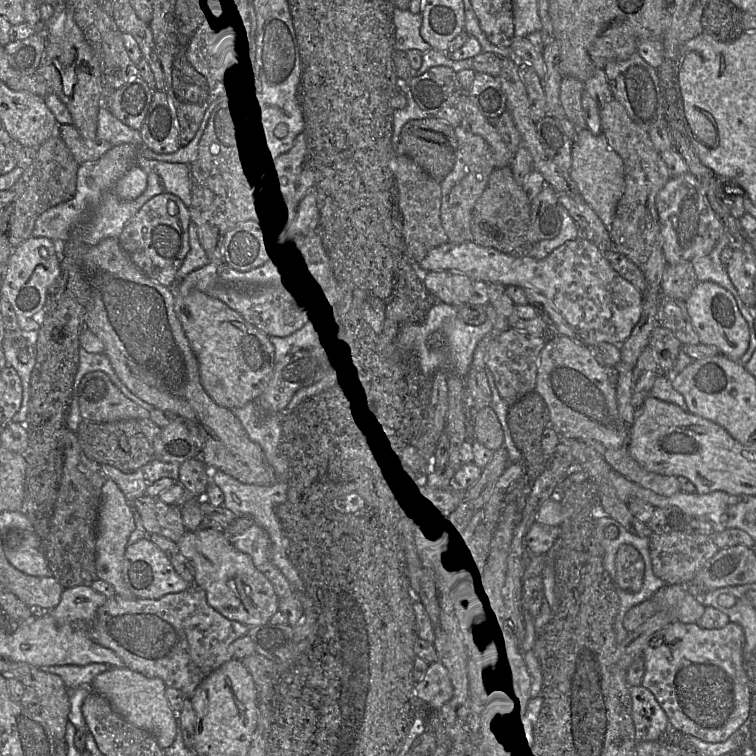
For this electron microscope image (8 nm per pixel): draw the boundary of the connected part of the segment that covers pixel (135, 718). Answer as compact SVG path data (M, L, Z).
M113 667L110 670L98 674L92 681L92 689L108 700L113 710L122 718L151 733L156 739L159 747L164 749L169 747L176 735L176 712L174 712L165 696L166 685L160 678L148 678L138 672L134 672L126 667Z

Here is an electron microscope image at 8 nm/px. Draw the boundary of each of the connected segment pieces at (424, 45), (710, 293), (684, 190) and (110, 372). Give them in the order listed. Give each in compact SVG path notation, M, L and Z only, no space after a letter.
M395 9L393 13L395 27L395 48L404 52L417 49L422 52L431 50L431 46L422 38L420 27L422 16L407 10Z
M711 281L698 282L685 301L692 326L700 343L716 347L723 356L739 361L749 347L750 331L734 296Z
M690 172L668 180L656 196L656 209L667 265L708 255L725 232L725 227L712 210L700 182Z
M82 347L80 348L79 368L73 384L72 399L74 399L75 395L77 396L77 389L83 377L87 373L92 371L102 371L106 373L110 377L112 382L121 390L121 392L127 398L140 405L140 398L132 393L117 376L107 355L105 353L88 352Z

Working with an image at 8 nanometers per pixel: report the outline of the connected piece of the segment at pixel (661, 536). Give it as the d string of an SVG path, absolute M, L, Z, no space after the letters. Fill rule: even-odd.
M684 530L669 533L653 533L649 537L649 553L652 570L667 585L690 584L700 569L718 552L711 537L689 534Z

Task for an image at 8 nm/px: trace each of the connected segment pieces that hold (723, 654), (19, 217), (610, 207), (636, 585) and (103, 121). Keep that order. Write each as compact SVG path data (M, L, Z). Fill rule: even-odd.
M673 621L668 626L657 632L645 648L643 657L645 660L646 671L641 685L650 690L655 696L656 700L665 711L672 728L678 730L682 734L691 735L705 742L724 742L742 728L750 715L751 691L747 673L744 668L745 660L743 655L743 646L744 633L742 628L736 623L729 622L725 627L720 629L703 629L698 624L684 624L678 621Z
M54 135L37 148L37 156L33 163L24 170L13 189L15 202L12 205L9 219L9 238L14 246L18 246L31 236L37 218L49 208L73 198L77 188L77 173L80 164L66 146L60 136Z
M588 128L579 129L572 143L572 165L569 172L582 199L595 211L605 227L610 227L624 193L625 173L622 158L608 145L602 133L595 135Z
M622 545L616 555L616 586L636 593L642 588L643 577L644 562L640 553L631 545Z
M100 106L98 111L97 138L112 145L132 144L144 147L140 131L115 118L106 106Z

